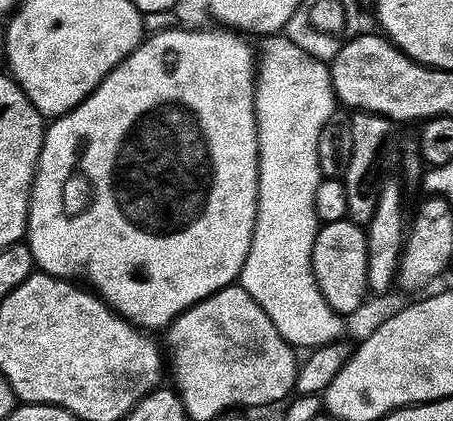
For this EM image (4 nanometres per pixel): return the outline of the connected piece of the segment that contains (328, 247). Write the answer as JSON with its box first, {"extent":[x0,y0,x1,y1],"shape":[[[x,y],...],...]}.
{"extent":[312,219,372,315],"shape":[[[341,219],[324,225],[320,234],[322,239],[314,243],[312,270],[320,290],[328,300],[328,306],[341,315],[349,315],[360,305],[368,288],[368,271],[372,263],[372,255],[368,251],[368,234],[363,224],[352,219]]]}

